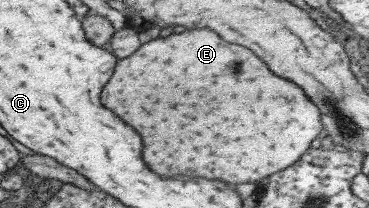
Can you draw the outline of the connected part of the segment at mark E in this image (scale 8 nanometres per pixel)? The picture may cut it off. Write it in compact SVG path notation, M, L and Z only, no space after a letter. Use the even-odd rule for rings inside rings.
M186 30L168 38L144 44L136 54L122 60L110 86L102 92L102 102L122 114L146 142L146 162L162 176L192 174L218 178L228 184L254 183L270 178L294 164L320 132L316 106L302 90L272 70L252 50L222 40L214 30Z

